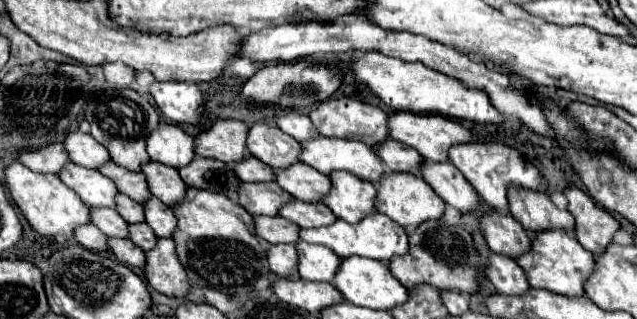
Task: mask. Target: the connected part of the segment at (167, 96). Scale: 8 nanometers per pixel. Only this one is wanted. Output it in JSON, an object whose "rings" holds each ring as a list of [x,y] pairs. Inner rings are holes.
{"rings":[[[154,82],[150,86],[150,94],[156,100],[158,108],[172,122],[196,124],[204,116],[204,98],[196,84],[192,82]]]}

